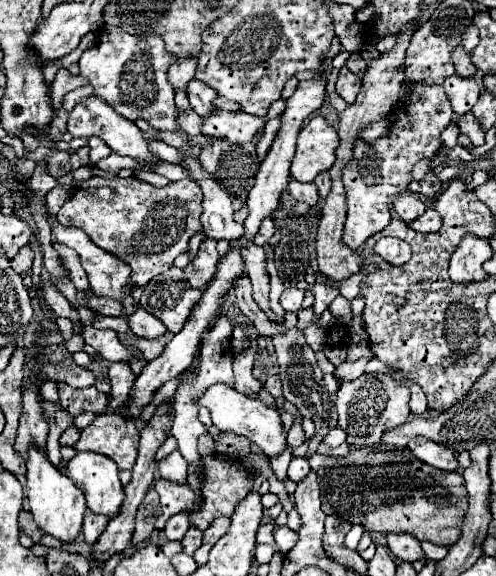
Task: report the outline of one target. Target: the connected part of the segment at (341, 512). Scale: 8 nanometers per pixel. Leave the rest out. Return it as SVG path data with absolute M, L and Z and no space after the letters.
M374 444L370 448L350 448L346 458L328 458L328 456L312 456L310 468L320 478L320 496L322 496L322 510L324 514L340 516L350 524L360 524L372 532L406 532L412 534L416 540L428 540L440 546L452 546L460 536L460 522L466 516L466 486L464 478L458 472L444 472L434 466L424 464L418 460L408 448L384 446Z

